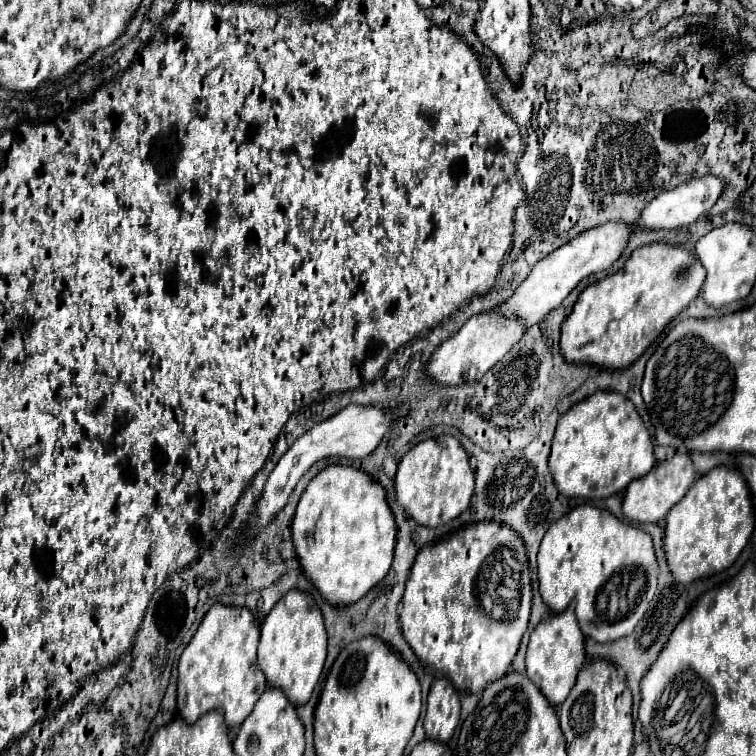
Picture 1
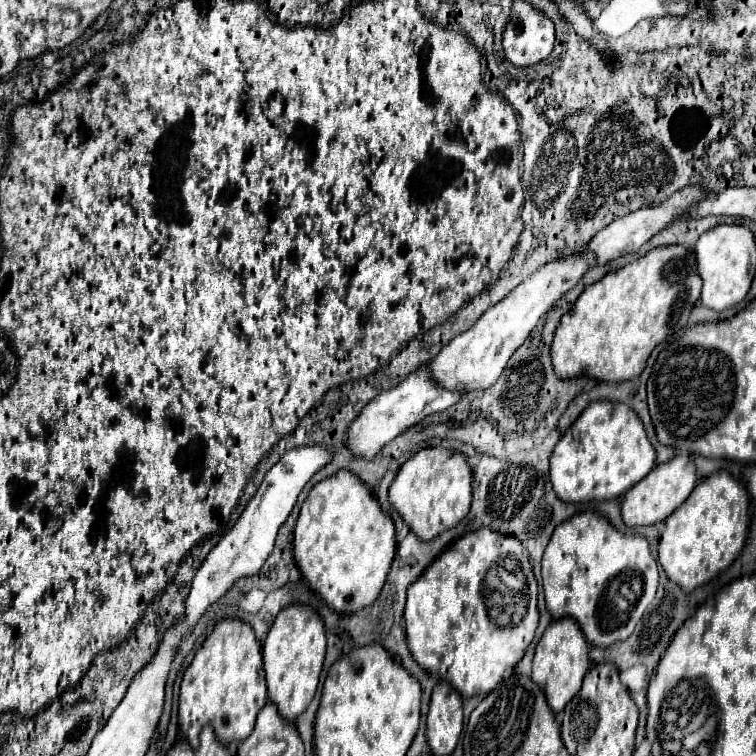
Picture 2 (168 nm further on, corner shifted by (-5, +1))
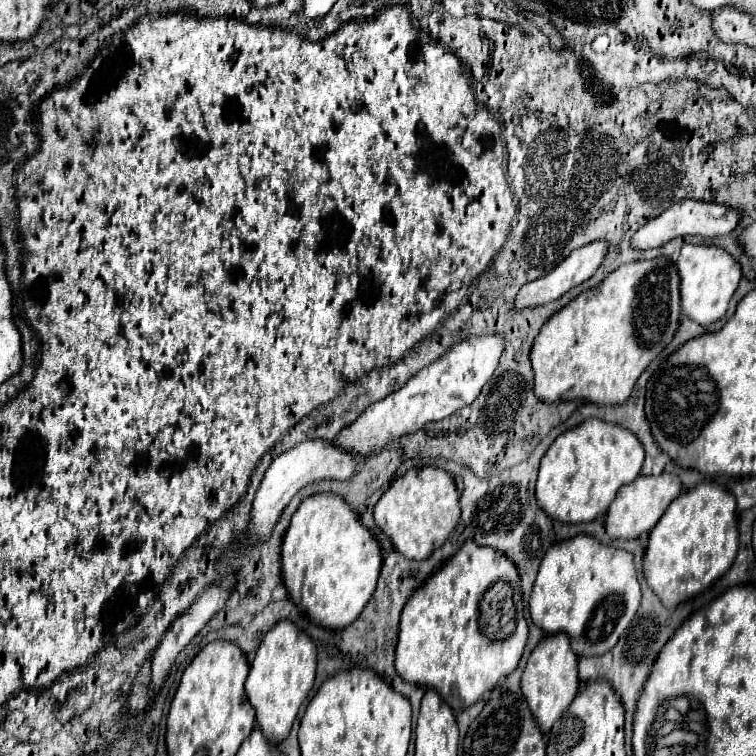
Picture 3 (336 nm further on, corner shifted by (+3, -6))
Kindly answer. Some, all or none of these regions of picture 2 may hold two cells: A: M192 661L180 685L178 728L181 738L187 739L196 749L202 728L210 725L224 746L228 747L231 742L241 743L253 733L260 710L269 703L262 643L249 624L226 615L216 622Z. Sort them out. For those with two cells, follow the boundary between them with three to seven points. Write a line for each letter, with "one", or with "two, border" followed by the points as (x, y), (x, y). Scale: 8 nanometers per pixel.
A: one

